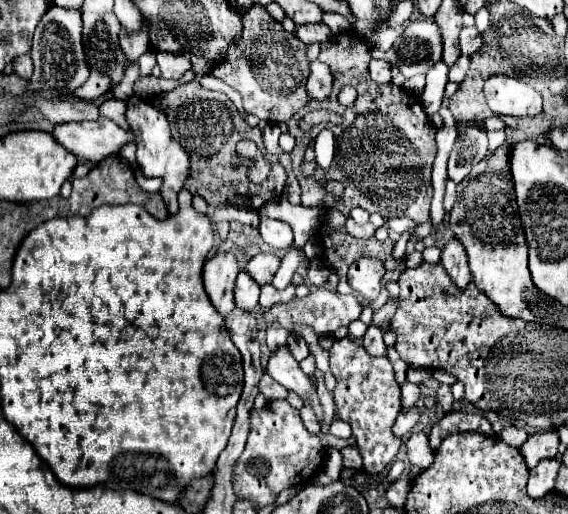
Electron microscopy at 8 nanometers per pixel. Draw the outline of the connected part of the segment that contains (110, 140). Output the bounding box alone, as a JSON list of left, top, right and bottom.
[51,116,133,164]

